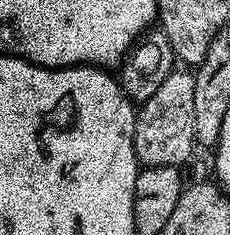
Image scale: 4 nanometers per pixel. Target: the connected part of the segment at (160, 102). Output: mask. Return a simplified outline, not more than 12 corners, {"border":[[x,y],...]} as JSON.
{"border":[[174,69],[136,112],[144,167],[197,150],[195,74]]}

